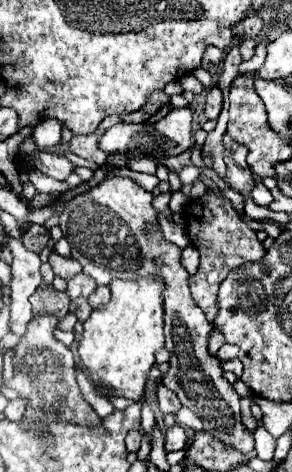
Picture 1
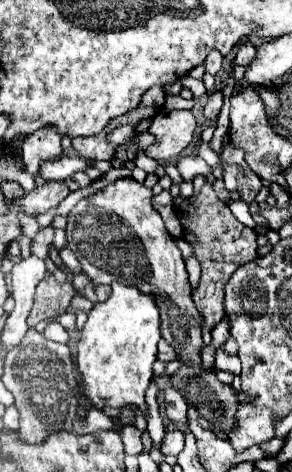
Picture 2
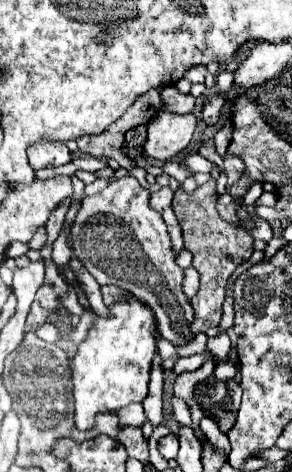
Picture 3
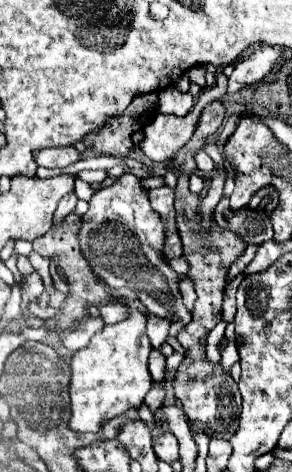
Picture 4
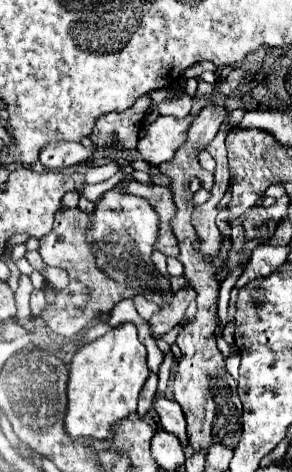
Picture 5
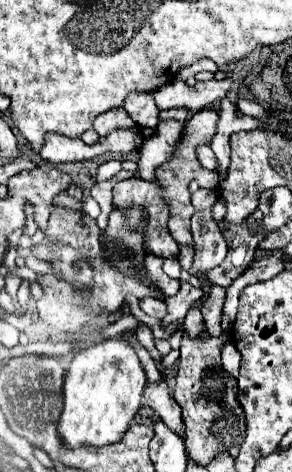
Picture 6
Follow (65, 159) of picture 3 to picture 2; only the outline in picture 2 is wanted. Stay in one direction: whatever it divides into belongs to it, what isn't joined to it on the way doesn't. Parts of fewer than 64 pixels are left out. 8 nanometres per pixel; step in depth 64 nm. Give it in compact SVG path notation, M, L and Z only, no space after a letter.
M42 128L24 140L22 144L22 160L30 174L38 174L40 164L48 160L58 160L62 156L60 136L52 132L52 128Z

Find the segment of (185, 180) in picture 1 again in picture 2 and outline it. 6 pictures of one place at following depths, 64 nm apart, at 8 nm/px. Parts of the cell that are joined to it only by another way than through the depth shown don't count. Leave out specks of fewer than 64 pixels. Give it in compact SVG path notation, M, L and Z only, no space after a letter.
M182 156L176 166L186 182L192 182L194 176L198 176L198 174L204 174L204 176L212 174L212 168L200 156Z

